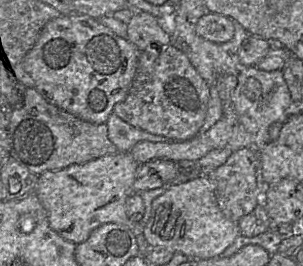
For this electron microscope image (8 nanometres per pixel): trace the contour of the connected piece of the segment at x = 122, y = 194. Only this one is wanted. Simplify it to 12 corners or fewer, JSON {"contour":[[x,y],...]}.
{"contour":[[206,133],[141,141],[45,171],[35,193],[49,226],[76,245],[106,223],[136,235],[126,201],[139,167],[197,162]]}

